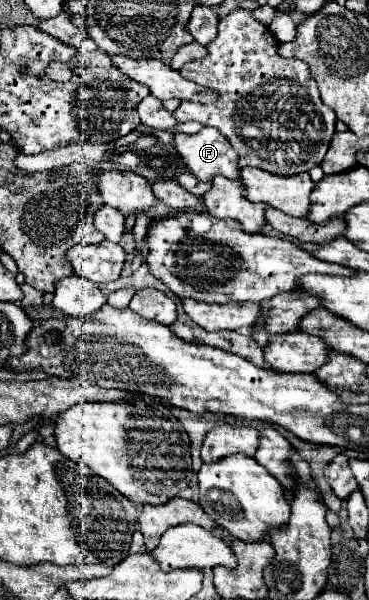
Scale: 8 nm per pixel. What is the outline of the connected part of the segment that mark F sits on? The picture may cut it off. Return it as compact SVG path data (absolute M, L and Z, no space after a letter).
M203 128L197 134L175 134L175 148L191 174L209 182L215 176L239 180L239 154L219 130Z

